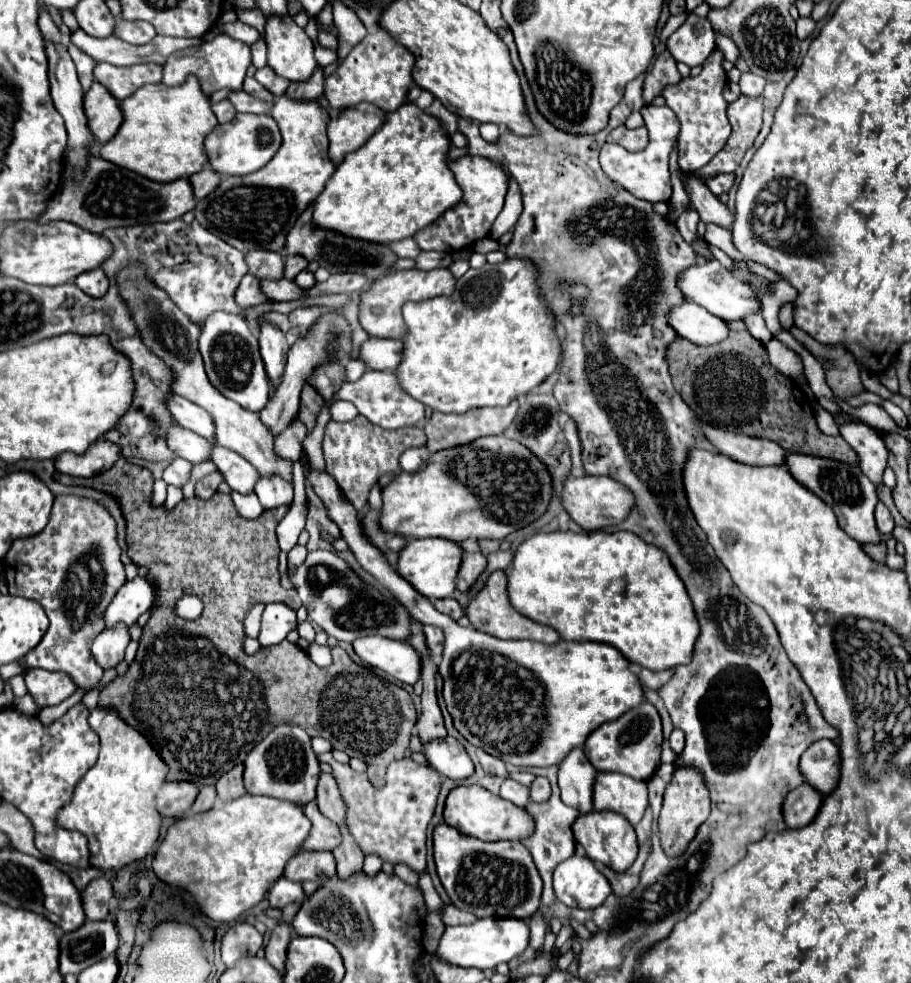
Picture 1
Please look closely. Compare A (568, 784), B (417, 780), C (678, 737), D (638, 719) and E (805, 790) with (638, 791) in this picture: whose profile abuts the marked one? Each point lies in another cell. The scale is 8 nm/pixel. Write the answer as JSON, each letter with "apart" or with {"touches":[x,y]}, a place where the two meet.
{"A":{"touches":[592,790]},"B":"apart","C":"apart","D":{"touches":[623,773]},"E":"apart"}

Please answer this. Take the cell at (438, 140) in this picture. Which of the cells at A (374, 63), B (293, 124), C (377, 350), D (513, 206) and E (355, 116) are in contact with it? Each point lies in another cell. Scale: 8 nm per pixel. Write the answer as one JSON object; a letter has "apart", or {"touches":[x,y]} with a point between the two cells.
{"A":{"touches":[397,107]},"B":{"touches":[324,185]},"C":"apart","D":"apart","E":{"touches":[364,142]}}

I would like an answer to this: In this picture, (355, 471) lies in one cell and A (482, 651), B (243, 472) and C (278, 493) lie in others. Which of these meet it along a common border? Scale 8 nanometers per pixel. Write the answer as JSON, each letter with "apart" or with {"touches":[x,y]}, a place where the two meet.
{"A":{"touches":[339,491]},"B":"apart","C":"apart"}

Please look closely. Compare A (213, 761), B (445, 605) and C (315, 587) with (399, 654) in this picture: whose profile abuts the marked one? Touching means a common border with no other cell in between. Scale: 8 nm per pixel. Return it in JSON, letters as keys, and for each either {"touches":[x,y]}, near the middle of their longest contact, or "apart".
{"A":{"touches":[379,671]},"B":"apart","C":{"touches":[380,635]}}

